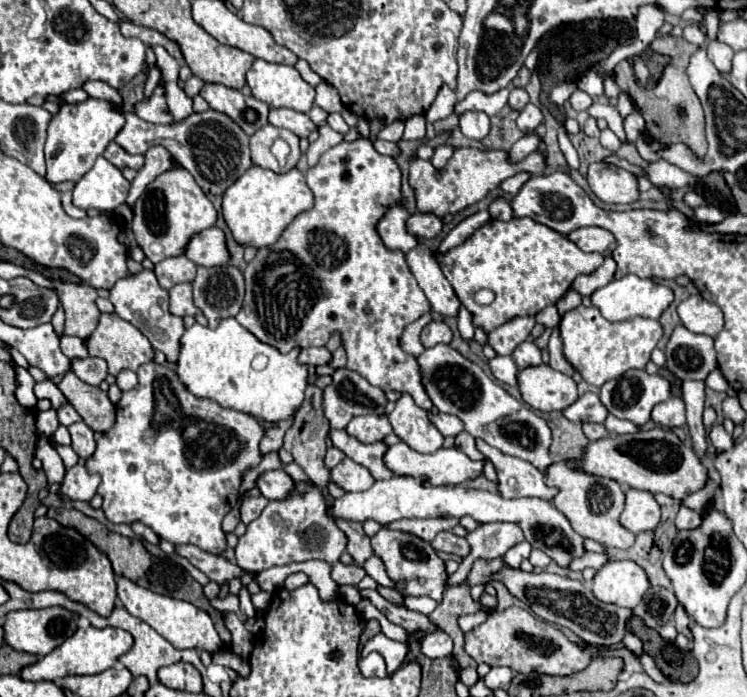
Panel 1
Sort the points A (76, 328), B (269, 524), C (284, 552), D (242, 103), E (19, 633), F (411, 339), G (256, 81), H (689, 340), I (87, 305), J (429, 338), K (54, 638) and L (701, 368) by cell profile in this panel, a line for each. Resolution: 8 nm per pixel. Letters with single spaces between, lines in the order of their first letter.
A I
B C
D
E K
F
G
H L
J

